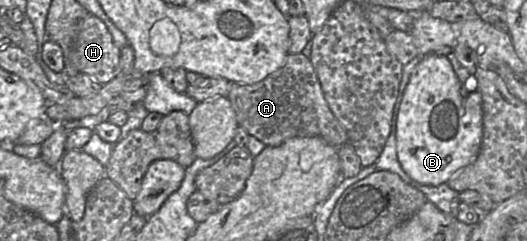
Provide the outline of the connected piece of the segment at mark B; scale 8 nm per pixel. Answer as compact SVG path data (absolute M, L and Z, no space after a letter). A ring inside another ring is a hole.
M422 56L410 74L396 119L397 159L403 171L422 185L447 183L476 159L482 136L480 93L465 90L445 56Z

